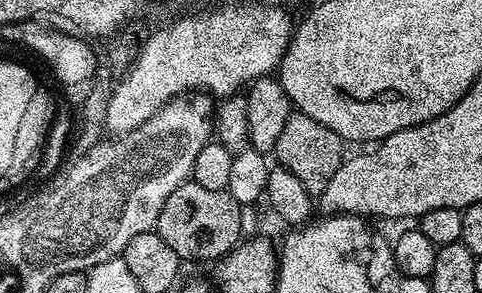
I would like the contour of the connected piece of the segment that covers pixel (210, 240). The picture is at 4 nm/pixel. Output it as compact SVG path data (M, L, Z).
M190 180L178 186L162 204L155 232L182 261L218 261L242 241L242 205L227 190L202 188Z

